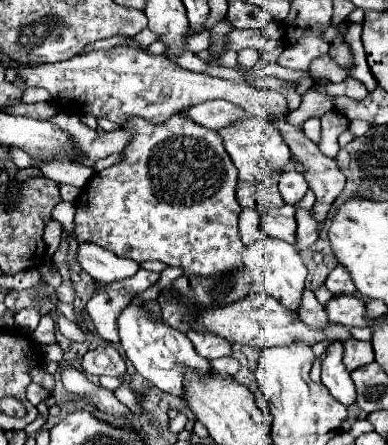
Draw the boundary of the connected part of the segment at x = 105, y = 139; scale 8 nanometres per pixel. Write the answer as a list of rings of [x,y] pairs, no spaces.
[[[67,111],[57,115],[57,119],[51,119],[51,123],[57,123],[65,131],[69,131],[69,135],[73,135],[73,141],[77,143],[77,147],[81,147],[81,153],[85,155],[81,163],[87,167],[91,167],[97,159],[103,159],[111,153],[121,153],[133,139],[133,135],[123,129],[111,133],[97,133],[89,129],[75,113]]]

